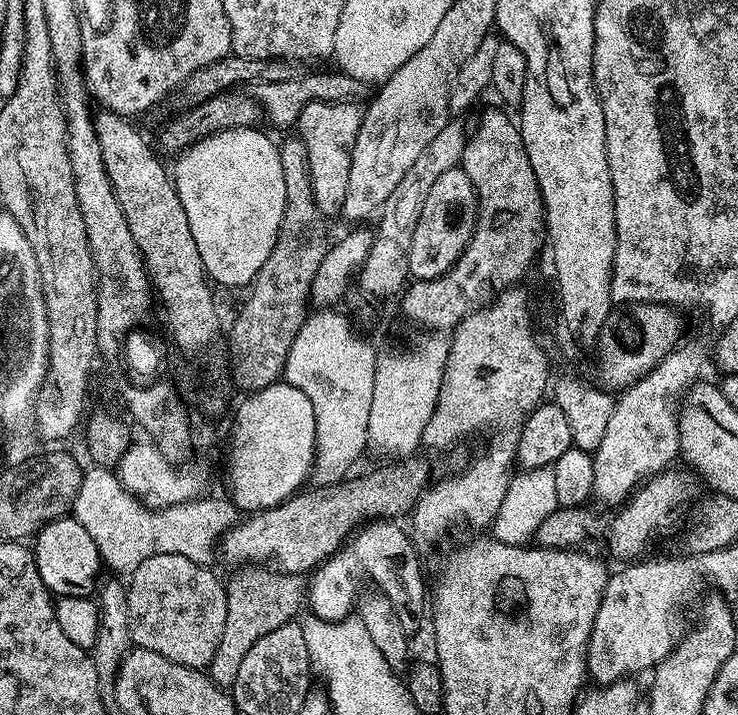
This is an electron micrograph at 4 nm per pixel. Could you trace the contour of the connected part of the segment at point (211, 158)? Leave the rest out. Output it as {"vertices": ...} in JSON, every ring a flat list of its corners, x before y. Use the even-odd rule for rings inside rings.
{"vertices":[[227,128,221,132,211,132,196,144,190,145,175,157,174,183,176,193,182,202,182,210,186,210,186,222,190,222,190,234,194,234,194,246,198,246,198,254,202,254,202,266,208,272,209,281,225,284,228,288,240,288,251,285,252,279,262,270,262,262,270,258,270,250,274,250,274,242,282,226,282,214,286,210,286,178,282,178,282,162,277,141,271,140,260,128]]}

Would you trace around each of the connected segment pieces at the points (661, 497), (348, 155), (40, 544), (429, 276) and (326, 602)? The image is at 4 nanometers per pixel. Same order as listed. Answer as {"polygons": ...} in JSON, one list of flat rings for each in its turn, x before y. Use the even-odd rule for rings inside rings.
{"polygons":[[[669,466,658,475,644,481,623,504,615,509,612,521,604,532,604,544,608,552,620,562,636,562,663,532,668,532,680,520,680,511,699,494,701,481,695,472,683,467]],[[339,100,338,102,310,102,306,110,302,110,302,114,296,119,295,127,298,129,300,141,306,146,314,202,326,218,339,217,344,211,354,142,358,138,363,117,364,113,359,103]],[[71,515,50,522,41,532,36,533,34,555,38,574,42,574,42,582,46,582,53,597,92,596,97,591,98,581,101,579,100,568,102,569,98,546,87,534,85,527]],[[457,166,439,175,426,196,411,239,408,274,412,280,433,280,450,271,474,234,477,207,476,191,463,168]],[[381,518,368,523,352,533,343,548,337,549,328,560,311,573,308,580,307,607,311,615,318,619,340,621,346,619,354,608,352,580,365,576,372,580,371,587,384,592,398,614,398,622,409,634,416,634,420,619,426,616,426,588,424,592,424,572,420,569,420,556,413,537,399,528,392,518],[312,607,312,608,311,608]]]}

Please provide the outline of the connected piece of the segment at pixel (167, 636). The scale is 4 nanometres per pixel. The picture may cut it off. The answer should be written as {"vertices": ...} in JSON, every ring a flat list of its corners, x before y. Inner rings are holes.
{"vertices":[[157,554,154,558,147,559,146,562,143,562,142,566,138,566,136,570,131,572,126,587,128,590,128,625,130,626,133,645,138,648,145,648,146,650,154,650,154,654,162,654,162,658,166,658,170,662,181,664,187,668,195,668,197,670,207,669,218,650,218,642,222,642,222,630,226,630,226,584,223,579,219,580,211,572,212,570,211,567,190,561,189,558,184,558,182,554]]}

